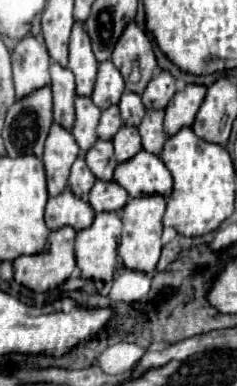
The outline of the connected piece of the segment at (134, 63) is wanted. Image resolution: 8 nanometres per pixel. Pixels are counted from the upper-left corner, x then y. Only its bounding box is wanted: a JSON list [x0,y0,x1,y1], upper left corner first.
[111,22,157,94]

